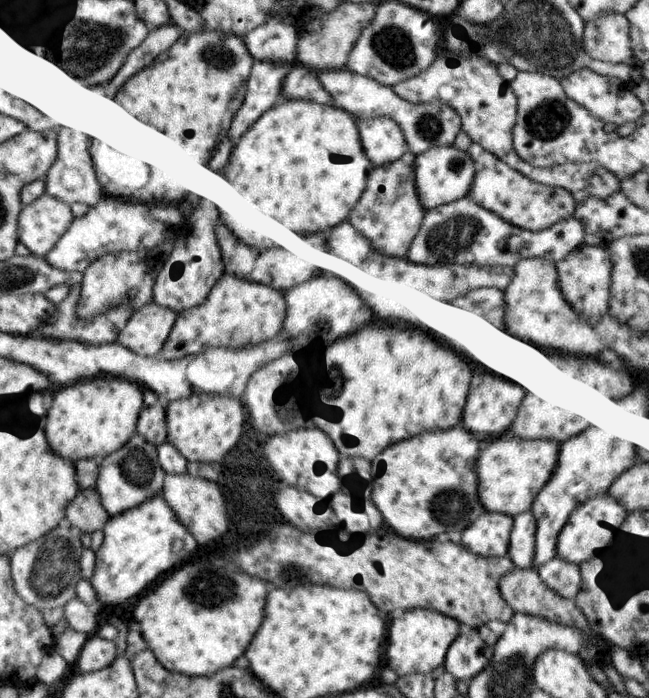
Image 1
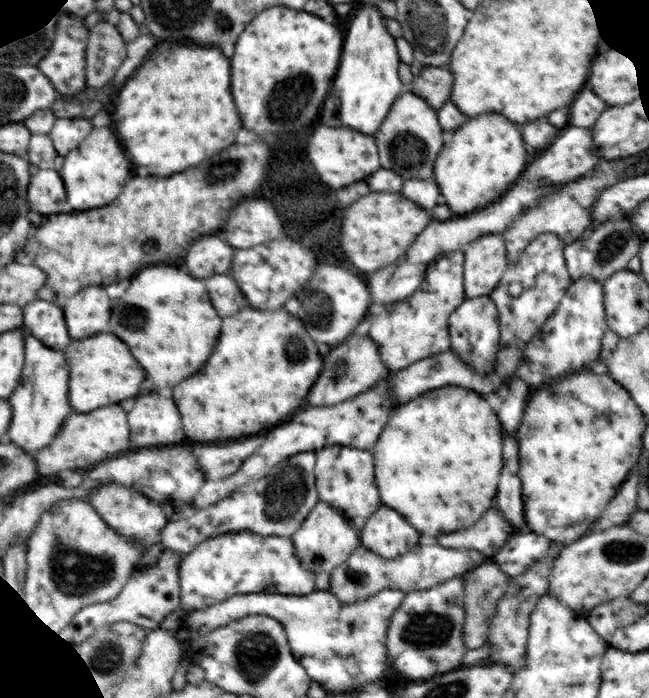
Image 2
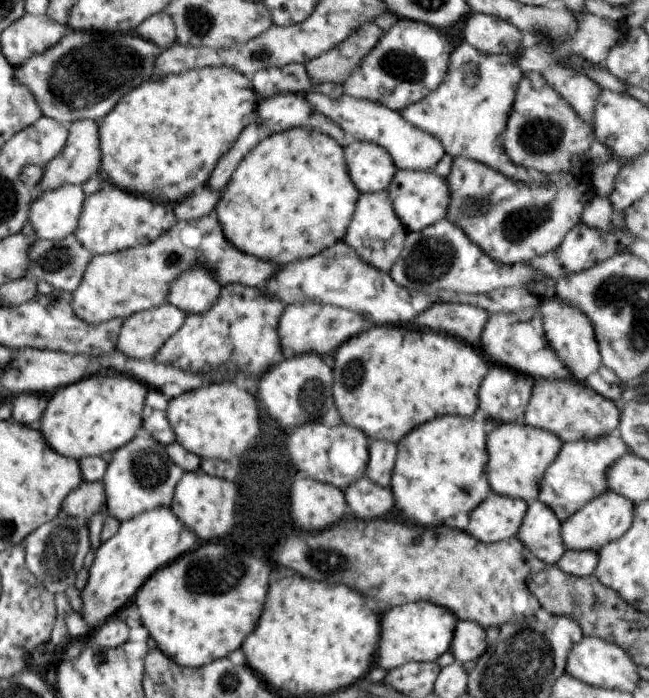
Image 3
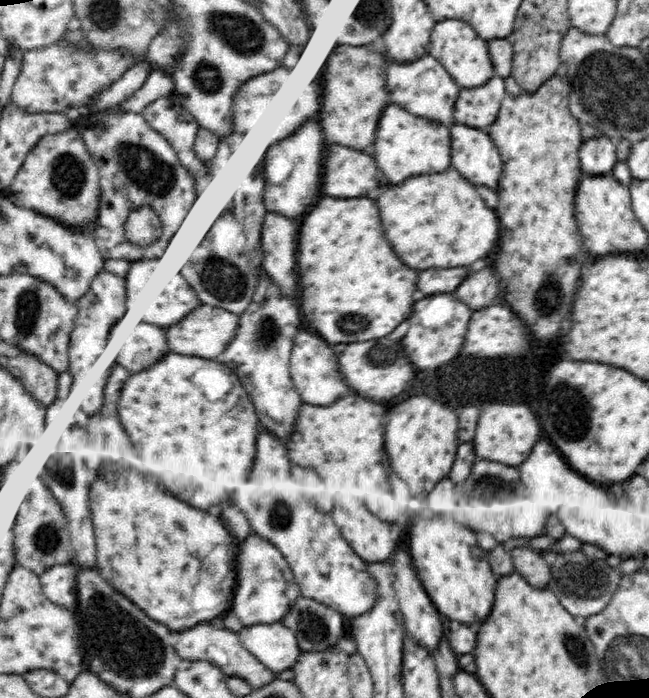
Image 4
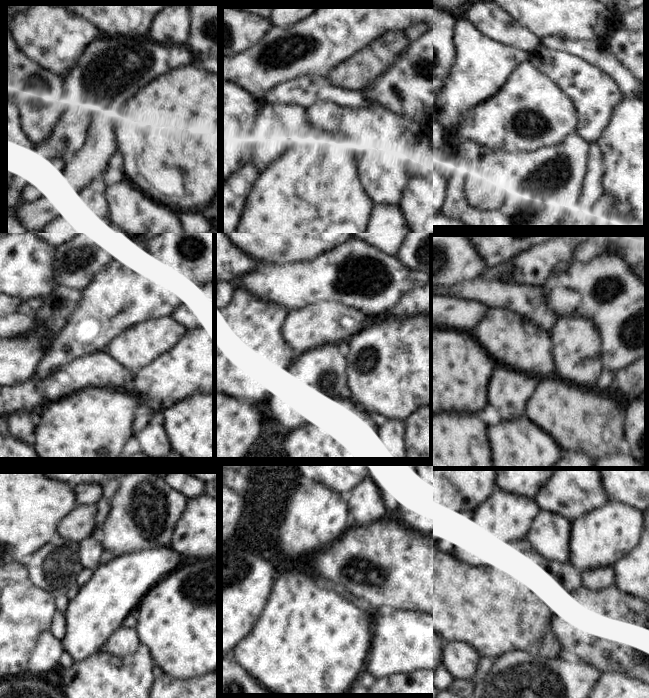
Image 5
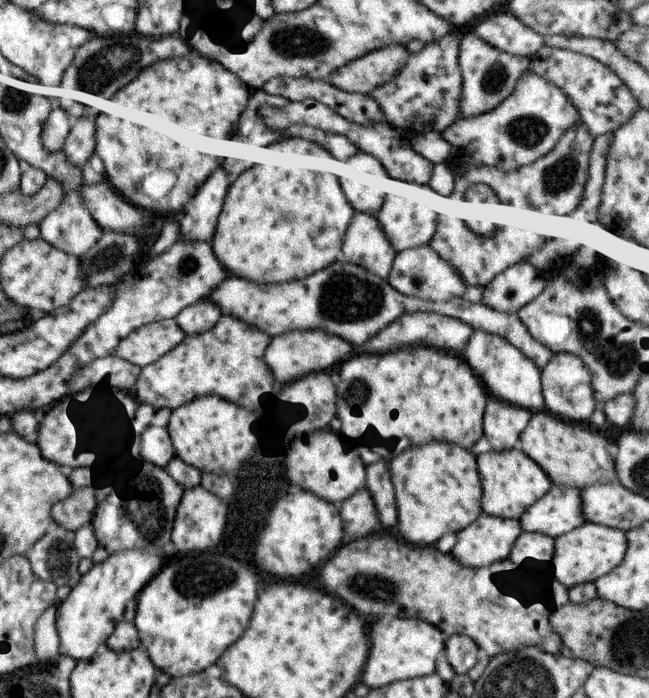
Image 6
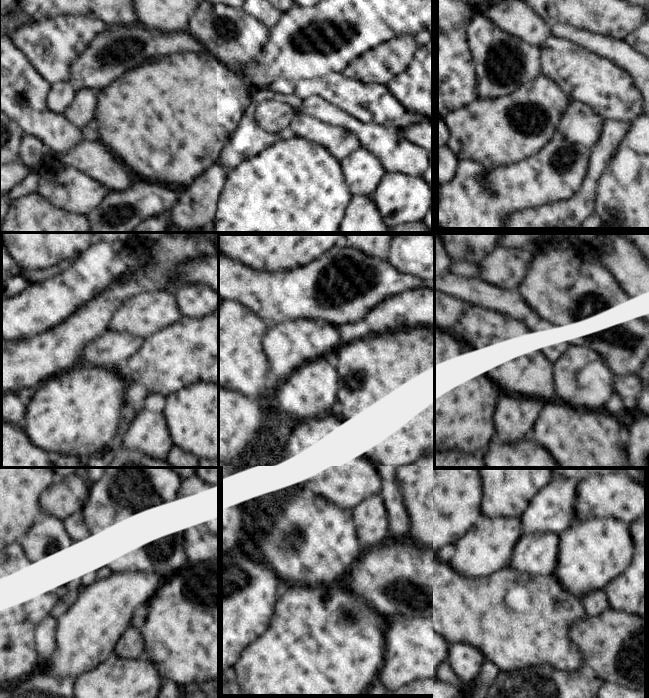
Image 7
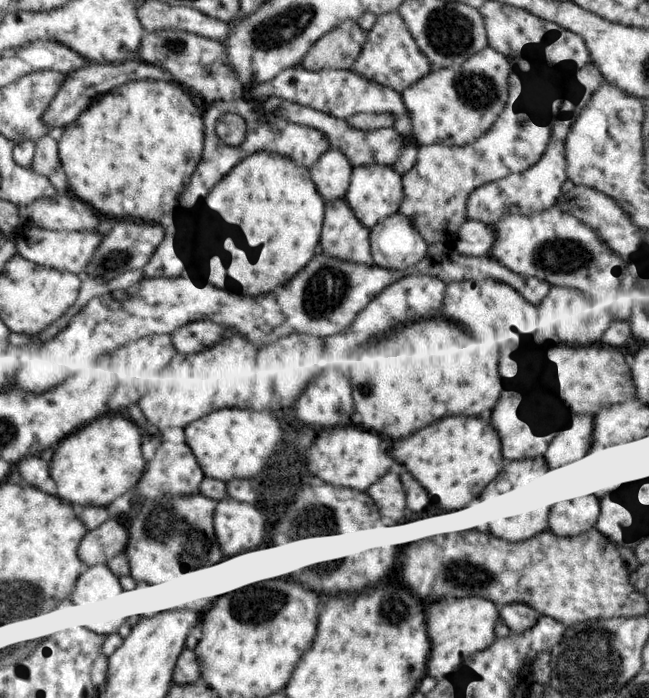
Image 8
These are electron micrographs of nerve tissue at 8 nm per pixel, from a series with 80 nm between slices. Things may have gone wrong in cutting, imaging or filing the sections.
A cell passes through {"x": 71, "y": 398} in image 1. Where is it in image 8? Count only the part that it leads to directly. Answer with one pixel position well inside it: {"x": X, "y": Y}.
{"x": 101, "y": 462}

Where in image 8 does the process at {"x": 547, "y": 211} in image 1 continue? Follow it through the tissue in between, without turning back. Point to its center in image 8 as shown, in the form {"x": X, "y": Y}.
{"x": 435, "y": 196}

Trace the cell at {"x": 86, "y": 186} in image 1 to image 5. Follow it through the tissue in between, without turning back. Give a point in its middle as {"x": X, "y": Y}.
{"x": 90, "y": 163}

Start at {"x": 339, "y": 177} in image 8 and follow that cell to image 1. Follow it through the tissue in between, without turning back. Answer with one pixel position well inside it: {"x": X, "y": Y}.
{"x": 384, "y": 144}

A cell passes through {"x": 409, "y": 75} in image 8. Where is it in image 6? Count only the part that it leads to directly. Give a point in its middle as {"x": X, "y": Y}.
{"x": 425, "y": 98}

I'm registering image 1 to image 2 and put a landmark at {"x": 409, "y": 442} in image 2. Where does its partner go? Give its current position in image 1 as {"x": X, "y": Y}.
{"x": 310, "y": 206}

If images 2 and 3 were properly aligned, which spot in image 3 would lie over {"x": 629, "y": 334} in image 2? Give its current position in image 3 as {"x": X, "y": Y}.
{"x": 67, "y": 187}

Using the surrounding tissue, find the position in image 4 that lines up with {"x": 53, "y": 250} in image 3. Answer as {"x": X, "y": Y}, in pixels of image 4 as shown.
{"x": 310, "y": 647}

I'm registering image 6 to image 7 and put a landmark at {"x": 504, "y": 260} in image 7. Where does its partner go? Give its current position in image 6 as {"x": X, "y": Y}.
{"x": 505, "y": 285}

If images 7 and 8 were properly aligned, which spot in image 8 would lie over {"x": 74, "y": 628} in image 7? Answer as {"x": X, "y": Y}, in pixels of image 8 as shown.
{"x": 128, "y": 664}

